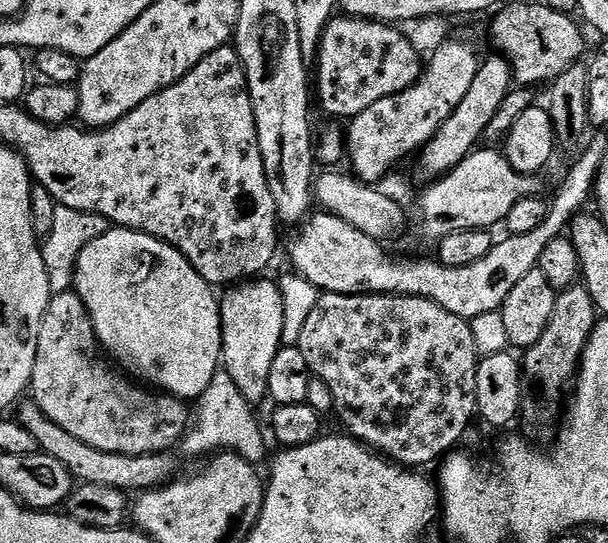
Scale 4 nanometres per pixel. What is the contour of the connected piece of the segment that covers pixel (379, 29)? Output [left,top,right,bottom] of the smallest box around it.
[315,16,423,120]

